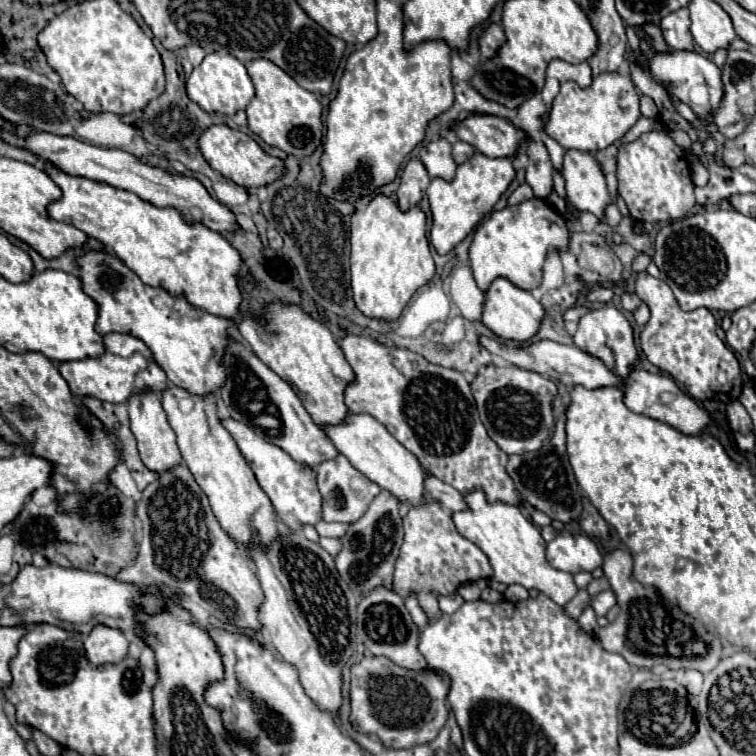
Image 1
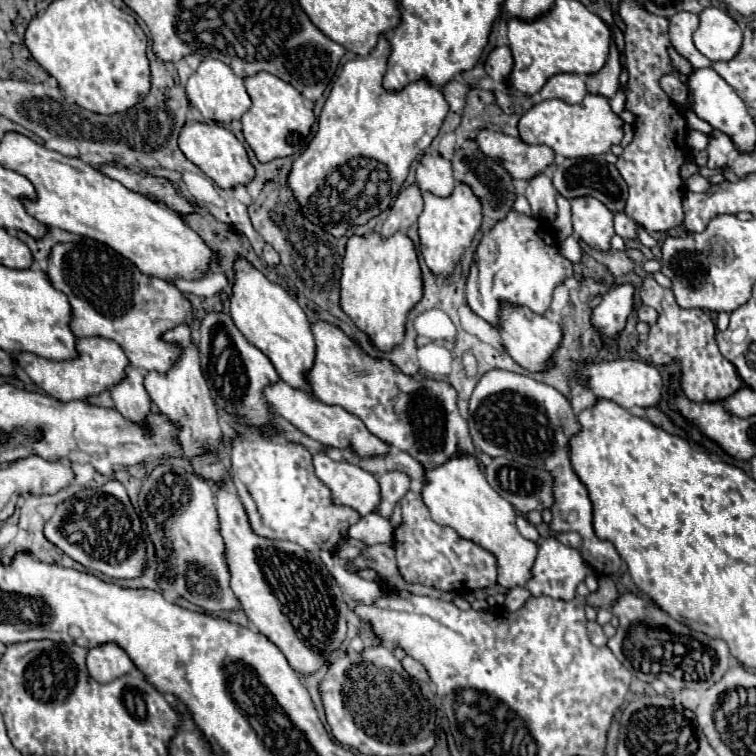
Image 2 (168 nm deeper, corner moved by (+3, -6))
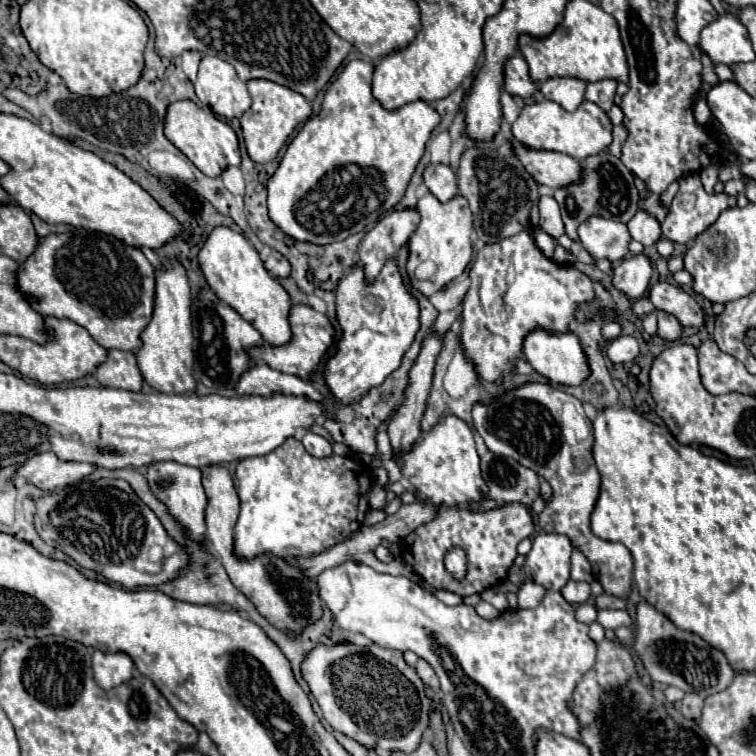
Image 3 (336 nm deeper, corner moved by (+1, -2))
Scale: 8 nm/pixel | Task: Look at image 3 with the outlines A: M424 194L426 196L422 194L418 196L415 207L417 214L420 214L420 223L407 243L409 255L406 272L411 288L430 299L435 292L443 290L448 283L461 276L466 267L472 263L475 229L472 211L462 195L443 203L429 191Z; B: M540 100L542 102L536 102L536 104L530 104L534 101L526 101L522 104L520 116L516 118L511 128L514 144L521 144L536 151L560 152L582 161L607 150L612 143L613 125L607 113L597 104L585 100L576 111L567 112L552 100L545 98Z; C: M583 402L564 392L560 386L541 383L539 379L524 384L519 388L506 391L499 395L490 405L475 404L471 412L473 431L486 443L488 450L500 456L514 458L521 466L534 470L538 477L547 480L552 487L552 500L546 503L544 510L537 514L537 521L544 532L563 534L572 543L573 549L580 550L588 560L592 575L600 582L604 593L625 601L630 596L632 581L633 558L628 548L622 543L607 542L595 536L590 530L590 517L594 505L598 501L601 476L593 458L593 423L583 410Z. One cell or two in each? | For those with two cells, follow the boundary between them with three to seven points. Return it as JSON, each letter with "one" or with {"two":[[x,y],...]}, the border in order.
{"A":"one","B":"one","C":"one"}

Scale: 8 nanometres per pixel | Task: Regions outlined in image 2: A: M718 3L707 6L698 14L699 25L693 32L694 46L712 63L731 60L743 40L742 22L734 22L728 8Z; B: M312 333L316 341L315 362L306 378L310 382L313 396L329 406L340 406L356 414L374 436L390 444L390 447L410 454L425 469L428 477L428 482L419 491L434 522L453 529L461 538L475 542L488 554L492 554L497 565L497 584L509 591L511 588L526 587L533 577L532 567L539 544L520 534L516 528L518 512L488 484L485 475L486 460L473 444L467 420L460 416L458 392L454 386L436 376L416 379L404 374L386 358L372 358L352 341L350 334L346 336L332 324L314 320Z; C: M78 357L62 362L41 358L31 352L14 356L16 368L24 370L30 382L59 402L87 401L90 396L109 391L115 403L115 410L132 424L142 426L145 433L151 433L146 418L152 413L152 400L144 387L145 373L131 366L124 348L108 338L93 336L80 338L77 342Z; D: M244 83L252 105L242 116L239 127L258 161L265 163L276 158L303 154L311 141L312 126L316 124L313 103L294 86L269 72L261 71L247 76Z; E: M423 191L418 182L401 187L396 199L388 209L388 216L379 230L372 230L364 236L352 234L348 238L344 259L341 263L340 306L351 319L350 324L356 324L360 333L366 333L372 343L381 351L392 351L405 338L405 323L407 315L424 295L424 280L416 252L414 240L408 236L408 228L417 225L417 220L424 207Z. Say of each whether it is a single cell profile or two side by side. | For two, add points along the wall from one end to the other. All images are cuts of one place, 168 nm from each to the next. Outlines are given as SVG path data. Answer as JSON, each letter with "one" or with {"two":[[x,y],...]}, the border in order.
{"A":"one","B":{"two":[[425,470],[433,469],[452,457],[469,454],[484,473]]},"C":{"two":[[130,366],[125,370],[125,376],[108,390]]},"D":"one","E":{"two":[[378,231],[384,236],[398,230],[406,231]]}}

